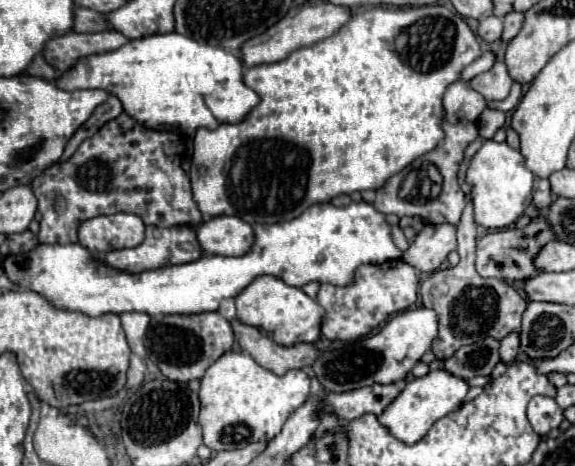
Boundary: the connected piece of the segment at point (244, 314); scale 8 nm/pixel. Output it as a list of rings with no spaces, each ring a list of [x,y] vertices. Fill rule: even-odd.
[[[259,276],[237,298],[237,320],[263,330],[281,346],[293,346],[299,342],[317,342],[323,320],[323,308],[309,298],[301,288],[287,286],[281,278]]]

